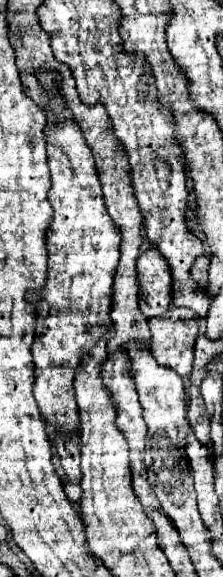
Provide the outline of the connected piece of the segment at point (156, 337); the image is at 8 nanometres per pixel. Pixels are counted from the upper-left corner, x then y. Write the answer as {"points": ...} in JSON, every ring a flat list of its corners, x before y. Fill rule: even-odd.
{"points":[[172,306,164,316,150,318,148,326,152,330,152,356,156,362,172,368,182,378,190,376,198,338,198,318,190,318,190,310]]}

